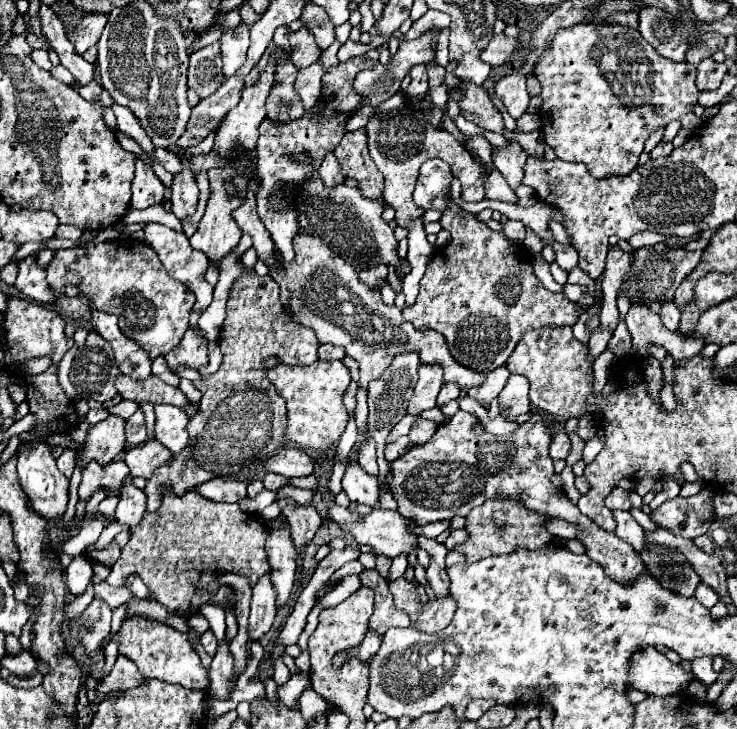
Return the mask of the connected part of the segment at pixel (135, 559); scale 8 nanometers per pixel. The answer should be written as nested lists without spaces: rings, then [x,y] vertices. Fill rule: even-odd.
[[[164,488],[160,508],[156,512],[144,512],[140,524],[132,530],[130,542],[122,548],[122,558],[126,558],[128,564],[136,565],[136,574],[152,590],[154,598],[166,606],[168,612],[180,616],[198,614],[198,608],[204,602],[214,602],[222,608],[234,606],[234,590],[230,586],[222,584],[218,594],[210,598],[208,584],[228,572],[246,576],[252,584],[256,584],[260,576],[270,572],[264,550],[268,528],[260,522],[262,520],[258,516],[240,512],[238,504],[212,502],[200,496],[196,490],[176,496]],[[204,556],[212,558],[218,568],[204,568]],[[196,588],[200,588],[200,592],[196,592]]]

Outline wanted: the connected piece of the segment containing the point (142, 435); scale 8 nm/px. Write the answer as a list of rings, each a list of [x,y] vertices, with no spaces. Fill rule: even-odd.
[[[136,410],[132,418],[126,420],[126,444],[128,446],[140,446],[146,442],[146,426],[144,426],[144,414]]]

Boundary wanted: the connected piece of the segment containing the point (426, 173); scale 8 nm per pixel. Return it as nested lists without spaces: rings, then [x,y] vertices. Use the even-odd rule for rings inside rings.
[[[428,160],[422,164],[416,192],[414,192],[414,202],[424,208],[424,210],[440,210],[444,212],[446,196],[444,192],[450,188],[452,172],[448,164],[442,160]]]

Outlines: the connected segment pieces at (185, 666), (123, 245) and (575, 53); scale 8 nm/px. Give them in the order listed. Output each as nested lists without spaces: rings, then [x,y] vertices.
[[[132,616],[124,620],[122,628],[116,632],[116,638],[118,638],[118,652],[122,652],[128,660],[132,660],[144,676],[158,678],[170,684],[180,684],[192,690],[206,690],[208,686],[206,670],[202,668],[198,654],[190,648],[188,634],[182,634],[174,628],[168,628],[162,622],[148,620],[144,616]]]
[[[118,238],[118,240],[102,242],[102,244],[88,244],[84,248],[72,248],[72,250],[58,250],[56,258],[48,264],[46,280],[54,292],[60,292],[60,288],[64,284],[76,284],[82,292],[80,296],[76,296],[76,300],[68,300],[66,296],[62,296],[54,304],[54,308],[60,310],[60,314],[78,320],[80,324],[86,324],[90,304],[94,304],[96,308],[114,312],[118,316],[118,326],[120,326],[122,334],[132,338],[140,348],[144,348],[148,352],[150,360],[154,360],[158,356],[166,356],[182,340],[182,334],[188,328],[190,310],[196,302],[194,292],[186,290],[184,284],[180,284],[178,280],[172,280],[168,276],[168,272],[164,272],[164,266],[160,264],[156,252],[152,252],[152,248],[148,248],[148,244],[132,240],[132,238]]]
[[[580,24],[576,28],[560,28],[552,42],[548,44],[548,48],[544,50],[544,54],[538,58],[536,62],[536,70],[534,70],[536,78],[540,80],[542,84],[542,108],[540,108],[540,118],[542,118],[542,136],[544,136],[544,142],[548,146],[552,146],[558,154],[560,160],[566,160],[566,162],[582,162],[586,164],[588,172],[594,176],[594,178],[608,178],[608,176],[624,176],[624,174],[630,174],[636,164],[638,164],[638,158],[644,150],[644,142],[648,140],[648,136],[658,130],[658,128],[664,128],[668,122],[672,120],[680,120],[682,122],[682,128],[694,132],[698,126],[700,126],[700,118],[696,118],[692,114],[692,106],[698,102],[698,88],[696,88],[696,66],[688,64],[688,62],[672,62],[664,56],[660,56],[642,36],[638,30],[628,30],[628,28],[620,28],[620,26],[604,26],[604,24]]]

